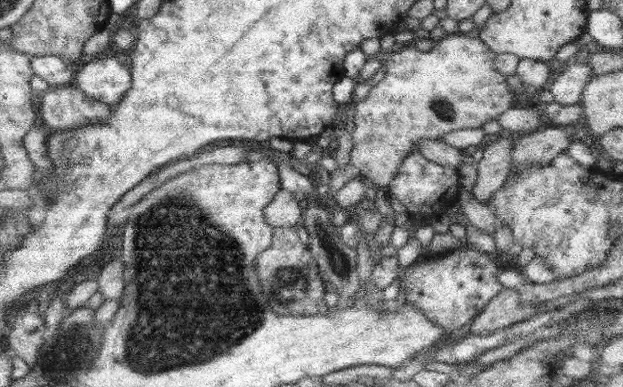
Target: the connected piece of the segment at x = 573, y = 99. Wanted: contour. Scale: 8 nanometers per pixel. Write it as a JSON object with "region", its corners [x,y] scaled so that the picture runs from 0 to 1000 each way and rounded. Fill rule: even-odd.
{"region":[[[917,158],[913,171],[902,189],[891,194],[875,227],[889,248],[889,264],[921,271],[934,256],[934,235],[952,199],[944,168]]]}

